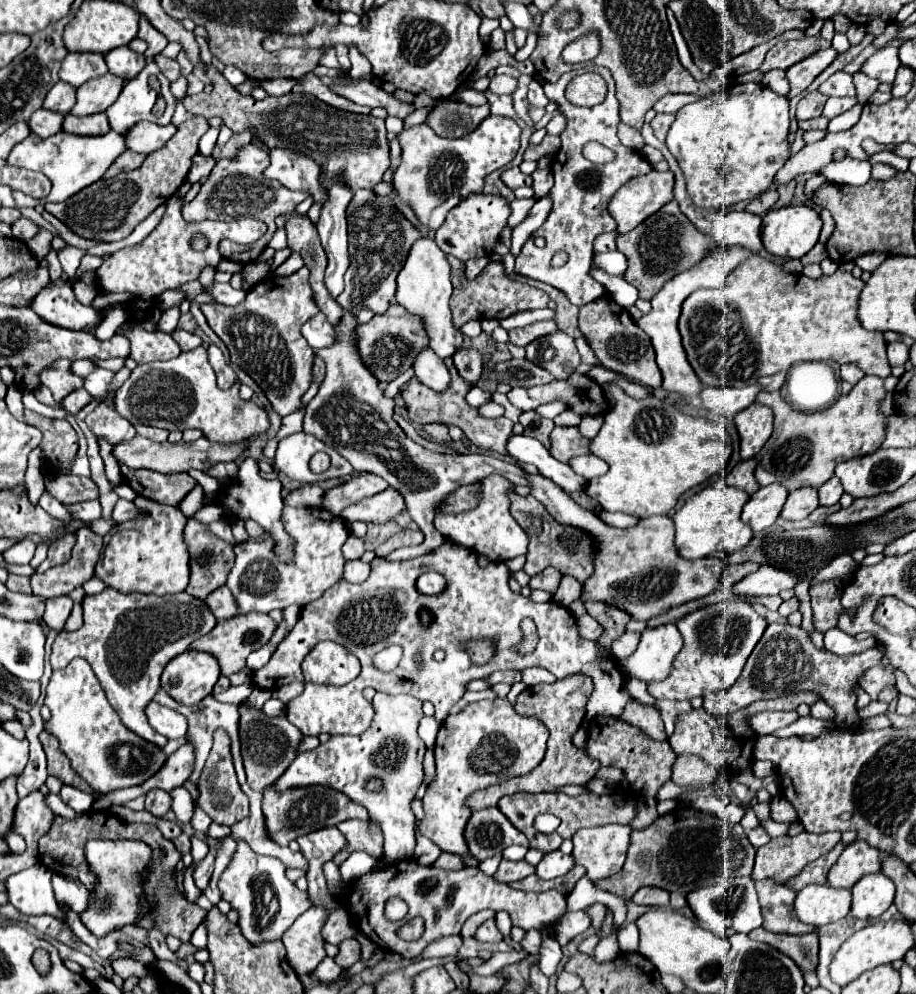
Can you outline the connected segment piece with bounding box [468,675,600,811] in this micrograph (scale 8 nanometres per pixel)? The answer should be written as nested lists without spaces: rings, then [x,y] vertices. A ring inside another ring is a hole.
[[[572,675],[572,677],[566,677],[552,685],[534,685],[534,687],[524,689],[516,699],[514,709],[520,715],[536,715],[548,727],[550,737],[548,737],[546,755],[544,755],[542,763],[538,767],[534,767],[534,771],[530,771],[528,775],[506,779],[506,783],[498,783],[498,785],[486,787],[482,791],[476,791],[468,801],[470,809],[480,811],[480,809],[492,807],[504,795],[512,795],[512,793],[520,793],[520,791],[542,793],[542,791],[554,791],[556,787],[562,787],[562,785],[582,785],[582,783],[590,781],[590,777],[596,775],[600,763],[596,759],[590,759],[588,755],[584,755],[584,751],[580,751],[578,747],[572,745],[572,735],[576,733],[576,729],[580,727],[580,723],[584,719],[584,713],[586,713],[584,707],[586,707],[590,693],[592,693],[592,681],[586,679],[586,675]]]

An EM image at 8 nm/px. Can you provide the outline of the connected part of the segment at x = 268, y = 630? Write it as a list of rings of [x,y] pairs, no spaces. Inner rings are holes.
[[[246,613],[246,615],[236,615],[232,619],[226,619],[226,621],[218,621],[218,625],[208,633],[204,635],[202,639],[194,641],[190,645],[190,649],[196,649],[196,651],[208,651],[212,653],[218,663],[220,663],[220,669],[222,669],[222,675],[230,677],[232,673],[240,671],[246,667],[246,657],[264,647],[272,635],[276,631],[276,621],[272,621],[270,615],[264,615],[264,613]]]

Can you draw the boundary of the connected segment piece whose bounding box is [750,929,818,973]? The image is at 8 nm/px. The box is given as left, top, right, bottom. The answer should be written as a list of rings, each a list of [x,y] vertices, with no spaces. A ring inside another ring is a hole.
[[[754,929],[750,933],[750,939],[754,941],[762,941],[778,951],[782,951],[784,955],[790,955],[790,959],[794,959],[800,967],[800,971],[808,973],[808,971],[816,971],[818,967],[818,931],[814,929],[812,933],[806,935],[776,935],[770,933],[766,929]]]

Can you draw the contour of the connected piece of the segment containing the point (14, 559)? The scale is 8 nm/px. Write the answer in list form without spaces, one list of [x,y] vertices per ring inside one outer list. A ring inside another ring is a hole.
[[[22,539],[22,541],[18,541],[14,547],[10,547],[8,551],[4,551],[4,559],[6,559],[8,563],[26,565],[26,563],[30,563],[30,559],[34,557],[34,549],[36,549],[36,543],[34,543],[34,541]]]

